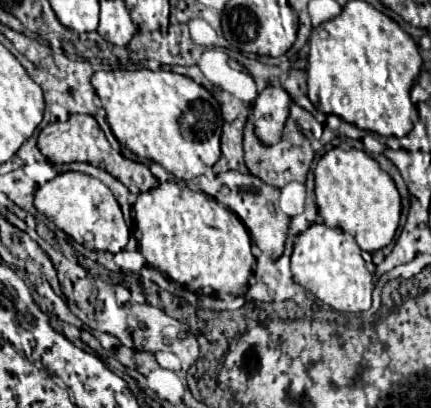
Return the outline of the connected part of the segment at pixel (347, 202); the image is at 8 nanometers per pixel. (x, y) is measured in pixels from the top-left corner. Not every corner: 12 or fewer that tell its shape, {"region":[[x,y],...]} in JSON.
{"region":[[363,150],[315,168],[325,224],[373,254],[393,242],[401,198]]}

